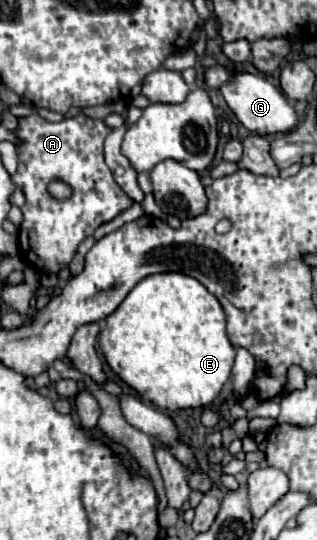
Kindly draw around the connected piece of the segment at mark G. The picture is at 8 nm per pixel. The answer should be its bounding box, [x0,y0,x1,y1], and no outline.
[220,71,298,135]

